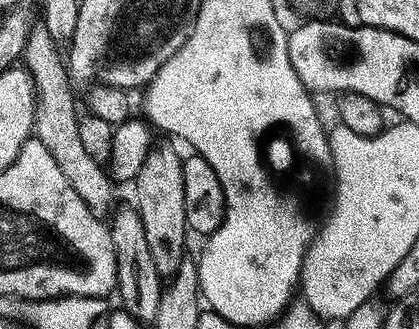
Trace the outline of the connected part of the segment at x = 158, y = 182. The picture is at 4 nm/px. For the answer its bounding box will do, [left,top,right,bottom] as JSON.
[134,147,188,245]

